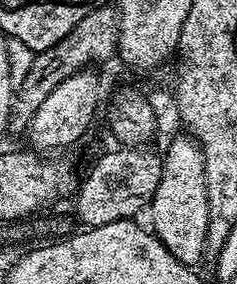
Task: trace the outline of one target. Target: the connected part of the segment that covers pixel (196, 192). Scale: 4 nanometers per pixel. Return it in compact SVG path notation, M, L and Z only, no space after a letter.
M192 136L177 137L163 153L161 178L151 202L153 209L152 232L179 259L181 265L197 267L201 256L207 253L207 175L203 167L203 151Z

